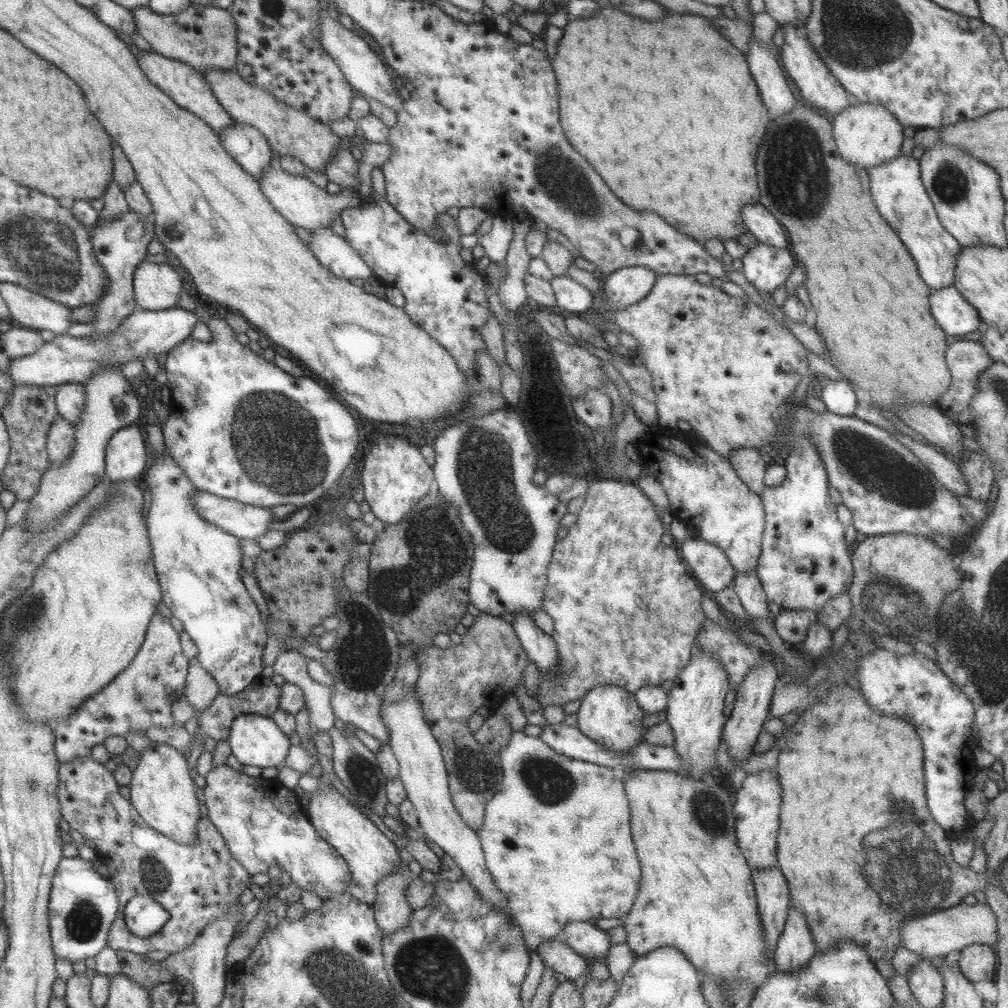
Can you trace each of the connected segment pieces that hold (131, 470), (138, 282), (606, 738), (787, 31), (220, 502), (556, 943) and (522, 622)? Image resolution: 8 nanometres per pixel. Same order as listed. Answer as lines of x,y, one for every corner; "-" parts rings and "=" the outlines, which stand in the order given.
137,423
114,432
105,447
104,478
113,482
135,479
149,465
=
141,261
133,271
132,289
136,306
142,310
168,310
178,306
181,277
167,263
=
613,685
593,687
581,699
576,710
577,729
587,738
609,752
631,752
642,741
643,711
637,705
634,694
=
781,24
779,29
783,29
784,43
779,47
779,63
787,76
793,80
793,84
799,90
799,98
802,102
818,109
825,116
832,118
844,108
851,106
854,102
846,90
838,83
838,80
827,70
822,60
810,46
809,41
796,37
796,26
=
195,491
190,501
205,522
237,538
261,536
268,531
267,524
276,519
269,508
243,504
208,492
=
560,937
544,940
534,951
540,956
543,964
571,981
583,975
588,977
589,961
573,952
=
516,612
512,627
526,652
526,658
533,661
538,672
551,671
557,665
557,645
551,635
535,626
531,614

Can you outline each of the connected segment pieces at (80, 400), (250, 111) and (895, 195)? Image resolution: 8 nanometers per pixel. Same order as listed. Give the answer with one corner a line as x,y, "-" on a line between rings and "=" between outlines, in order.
63,383
56,387
54,401
58,416
64,418
72,425
76,424
81,416
84,402
86,399
85,389
83,384
=
208,70
203,72
205,80
225,112
234,122
256,128
269,143
271,150
280,156
292,156
300,160
309,170
323,173
325,165
338,151
339,137
325,125
313,120
303,111
276,101
266,90
255,88
241,80
234,70
=
897,155
893,160
867,169
869,190
881,218
897,232
899,240
913,258
919,278
930,289
939,290
953,284
957,256
962,250
939,223
920,178
918,160
910,155

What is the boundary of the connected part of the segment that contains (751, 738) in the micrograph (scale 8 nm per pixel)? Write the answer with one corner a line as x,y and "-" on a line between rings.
768,654
763,656
759,665
753,671
749,671
745,675
745,679
739,683
739,687
736,689
733,709
730,713
731,716
724,722
720,737
726,746
726,754
730,758
734,758
736,762
744,762
752,755
751,748
753,748
758,734
761,733
763,723
767,720
771,698
779,683
780,680
777,678
775,666
773,666

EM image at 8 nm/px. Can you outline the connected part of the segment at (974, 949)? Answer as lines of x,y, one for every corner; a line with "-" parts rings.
969,944
957,953
957,963
969,981
991,981
997,966
996,952
989,945

